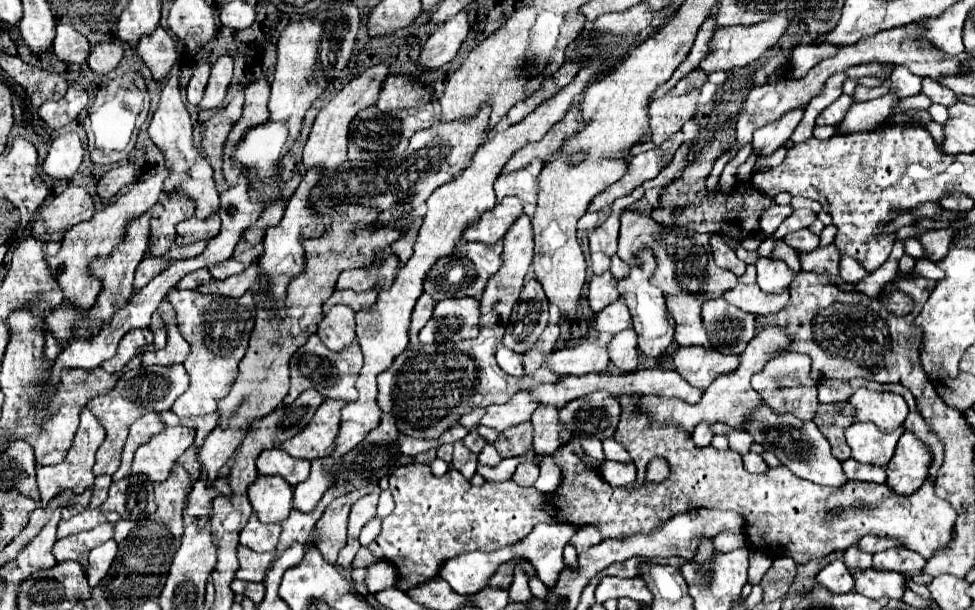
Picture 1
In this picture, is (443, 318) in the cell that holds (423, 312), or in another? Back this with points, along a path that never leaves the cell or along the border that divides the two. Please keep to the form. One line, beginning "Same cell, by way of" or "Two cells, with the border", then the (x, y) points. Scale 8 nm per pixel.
Two cells, with the border (419, 345), (420, 331), (424, 328), (424, 325), (427, 325), (428, 321), (431, 320), (437, 302)

